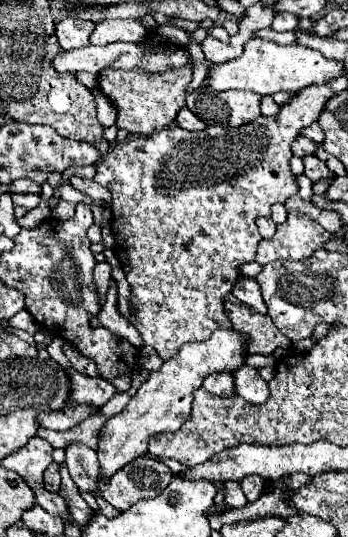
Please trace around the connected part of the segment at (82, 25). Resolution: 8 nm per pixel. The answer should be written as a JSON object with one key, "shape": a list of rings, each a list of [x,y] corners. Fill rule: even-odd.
{"shape":[[[69,16],[55,24],[55,36],[63,50],[75,50],[75,48],[89,46],[89,36],[93,28],[95,28],[93,22],[85,22]]]}

